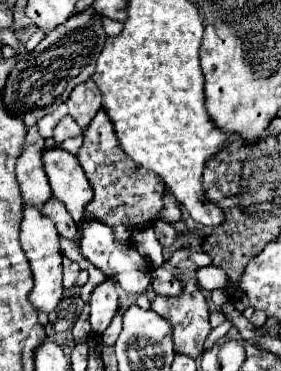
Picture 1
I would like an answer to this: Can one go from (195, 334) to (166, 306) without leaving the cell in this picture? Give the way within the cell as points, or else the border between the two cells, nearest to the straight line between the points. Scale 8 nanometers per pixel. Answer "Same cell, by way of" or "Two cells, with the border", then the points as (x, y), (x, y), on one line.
Same cell, by way of (195, 310)

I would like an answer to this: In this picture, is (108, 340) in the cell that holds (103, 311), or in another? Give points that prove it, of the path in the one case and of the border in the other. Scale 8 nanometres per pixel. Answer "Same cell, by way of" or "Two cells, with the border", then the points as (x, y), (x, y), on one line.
Two cells, with the border (102, 334), (109, 327), (109, 324), (111, 323), (112, 319), (115, 317), (115, 314), (117, 313), (117, 310), (121, 307)

